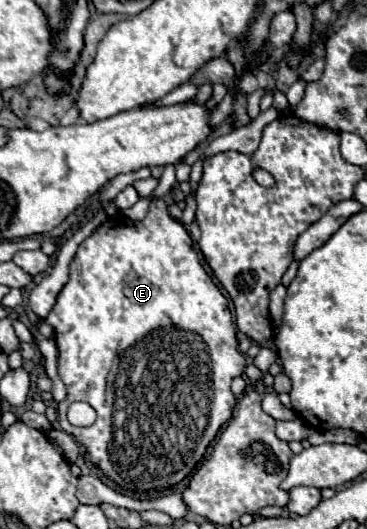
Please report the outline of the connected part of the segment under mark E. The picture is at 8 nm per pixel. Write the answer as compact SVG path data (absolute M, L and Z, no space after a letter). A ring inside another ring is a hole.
M159 198L153 200L147 216L139 222L115 214L83 240L69 264L69 280L57 294L57 302L45 322L55 332L59 378L69 392L57 406L59 424L87 450L89 460L109 480L131 492L161 492L185 480L221 426L233 416L235 396L229 384L235 376L243 374L247 362L237 350L235 324L227 298L201 266L193 240L183 224L169 216L167 204ZM117 312L123 312L121 322L123 328L129 328L129 342L127 338L119 340L115 324ZM139 340L143 340L143 364L135 364L135 372L111 372L111 376L107 376L113 358L119 356L119 352L127 352L131 344L139 344ZM73 400L87 402L95 408L97 422L93 426L77 428L69 424L67 408Z

